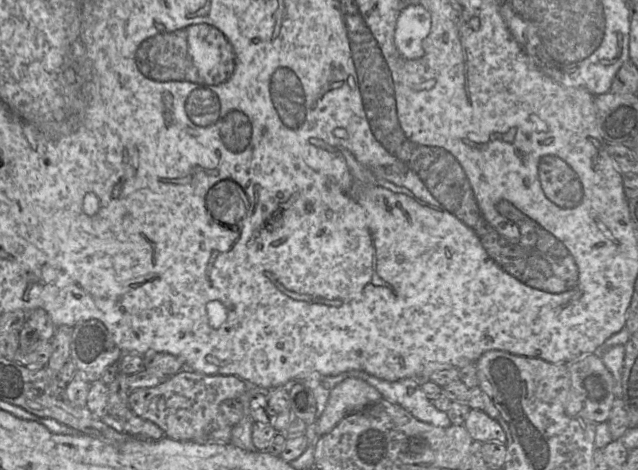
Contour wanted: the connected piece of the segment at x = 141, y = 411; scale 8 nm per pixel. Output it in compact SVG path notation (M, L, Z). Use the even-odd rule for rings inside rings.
M184 368L157 386L134 390L128 397L128 405L137 416L160 427L165 438L198 443L228 442L232 426L221 413L220 404L226 399L239 399L247 390L247 384L235 375L208 375Z

